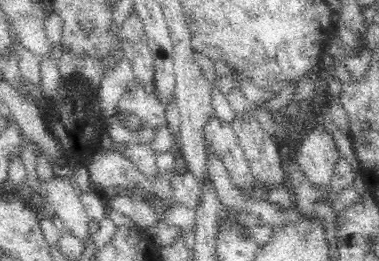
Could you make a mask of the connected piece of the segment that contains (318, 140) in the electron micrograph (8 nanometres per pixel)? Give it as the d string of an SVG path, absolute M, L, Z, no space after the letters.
M320 124L304 136L304 140L296 152L296 161L304 174L319 186L329 186L330 178L340 158L332 132Z

